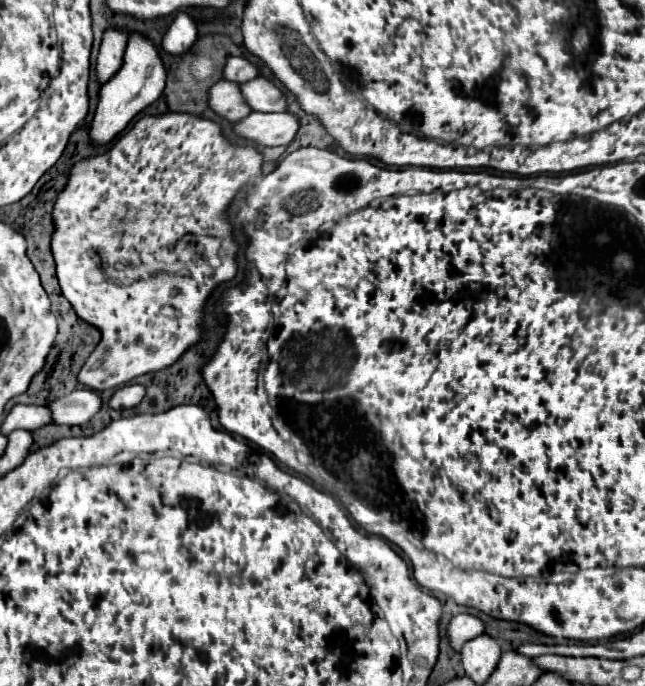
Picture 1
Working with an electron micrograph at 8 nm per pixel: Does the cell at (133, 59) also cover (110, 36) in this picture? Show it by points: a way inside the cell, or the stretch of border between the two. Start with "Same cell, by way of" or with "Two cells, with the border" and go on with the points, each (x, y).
Two cells, with the border (102, 85), (109, 82), (122, 67), (129, 35)

